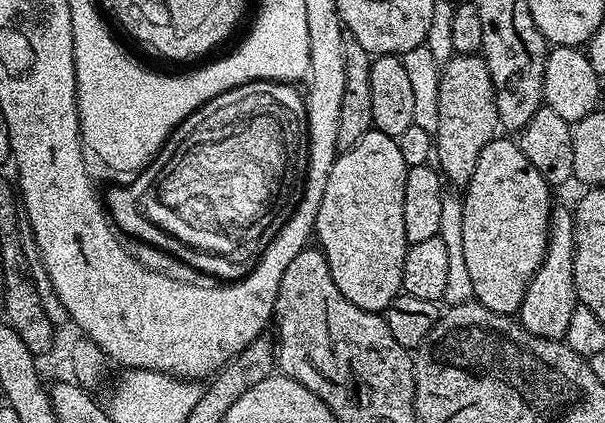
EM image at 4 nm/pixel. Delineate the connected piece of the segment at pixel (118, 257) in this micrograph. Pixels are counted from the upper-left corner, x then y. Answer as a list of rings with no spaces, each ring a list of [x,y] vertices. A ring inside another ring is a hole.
[[[309,157],[305,188],[301,190],[301,202],[295,212],[277,232],[275,239],[271,239],[251,272],[237,281],[224,283],[183,264],[177,257],[156,249],[154,245],[145,244],[141,253],[137,253],[137,249],[125,249],[125,245],[113,241],[113,237],[77,237],[77,229],[49,225],[49,205],[29,201],[29,193],[19,193],[19,201],[23,206],[24,220],[29,221],[34,232],[51,287],[55,295],[59,295],[59,303],[67,307],[69,321],[76,324],[84,336],[90,337],[110,362],[118,361],[126,370],[152,369],[178,378],[202,379],[222,370],[252,340],[266,332],[268,321],[270,324],[274,320],[273,308],[279,295],[279,283],[283,283],[283,274],[295,255],[307,248],[314,236],[323,187],[327,187],[327,175],[331,175],[336,158]]]

